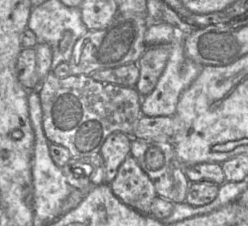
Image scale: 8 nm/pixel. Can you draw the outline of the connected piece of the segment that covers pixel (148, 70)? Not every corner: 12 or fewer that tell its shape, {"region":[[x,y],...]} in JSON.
{"region":[[170,45],[147,47],[137,64],[135,88],[142,96],[155,88]]}

